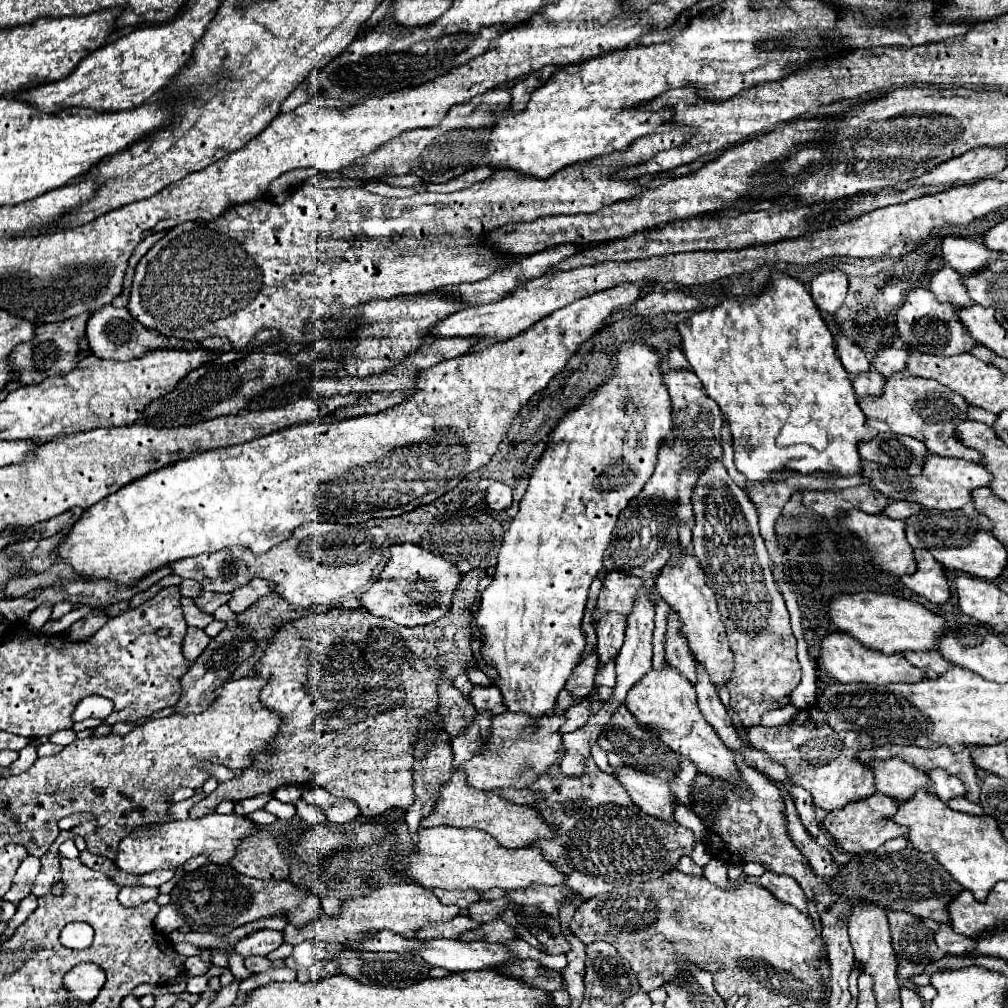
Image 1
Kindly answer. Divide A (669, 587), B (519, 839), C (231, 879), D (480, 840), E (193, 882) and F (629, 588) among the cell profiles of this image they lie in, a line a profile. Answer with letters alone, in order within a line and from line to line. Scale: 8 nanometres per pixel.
A
B
C E
D
F

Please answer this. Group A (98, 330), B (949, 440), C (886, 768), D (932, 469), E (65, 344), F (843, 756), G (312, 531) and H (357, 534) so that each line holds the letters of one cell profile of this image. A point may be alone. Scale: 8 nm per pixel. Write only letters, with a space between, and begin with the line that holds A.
A
B
C
D
E
F
G H

